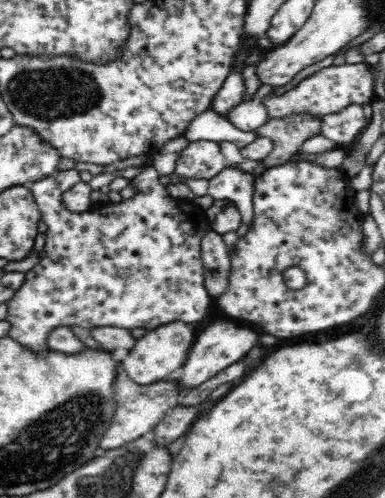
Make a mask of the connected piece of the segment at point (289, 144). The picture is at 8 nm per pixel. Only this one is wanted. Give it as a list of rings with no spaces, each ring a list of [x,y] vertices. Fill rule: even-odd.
[[[307,113],[294,114],[284,119],[268,119],[256,128],[253,132],[258,138],[264,137],[275,143],[264,162],[265,166],[274,167],[289,162],[303,142],[320,135],[321,121],[321,118]]]

